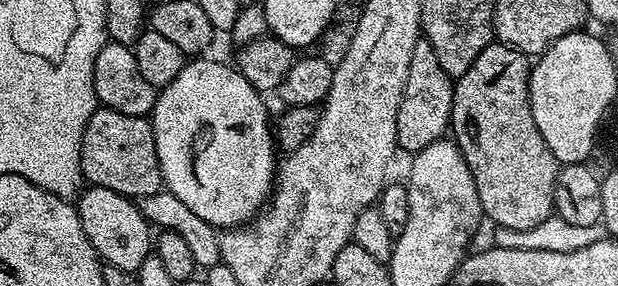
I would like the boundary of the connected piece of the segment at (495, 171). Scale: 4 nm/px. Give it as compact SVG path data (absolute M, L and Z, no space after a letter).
M493 42L485 50L481 50L475 64L469 66L469 70L465 70L465 74L454 81L450 127L453 140L475 176L483 216L488 221L491 219L492 225L509 230L529 230L529 226L537 226L537 222L545 222L553 215L555 179L561 167L553 150L545 146L545 138L541 138L537 122L533 122L529 94L532 67L532 61L524 52L507 44Z

